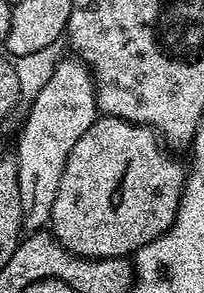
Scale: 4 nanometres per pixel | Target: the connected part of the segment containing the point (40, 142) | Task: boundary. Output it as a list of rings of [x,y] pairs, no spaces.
[[[77,57],[69,58],[55,65],[54,72],[39,89],[18,137],[16,158],[20,177],[20,209],[25,226],[30,229],[42,229],[49,224],[68,153],[72,153],[72,145],[88,133],[100,115],[90,68]]]

